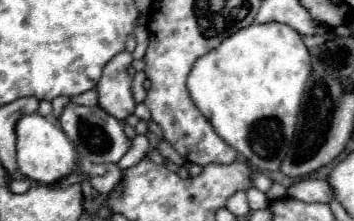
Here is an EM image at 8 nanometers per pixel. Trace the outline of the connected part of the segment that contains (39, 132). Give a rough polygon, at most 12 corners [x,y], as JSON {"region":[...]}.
{"region":[[39,113],[17,123],[19,171],[55,183],[77,167],[77,151]]}

